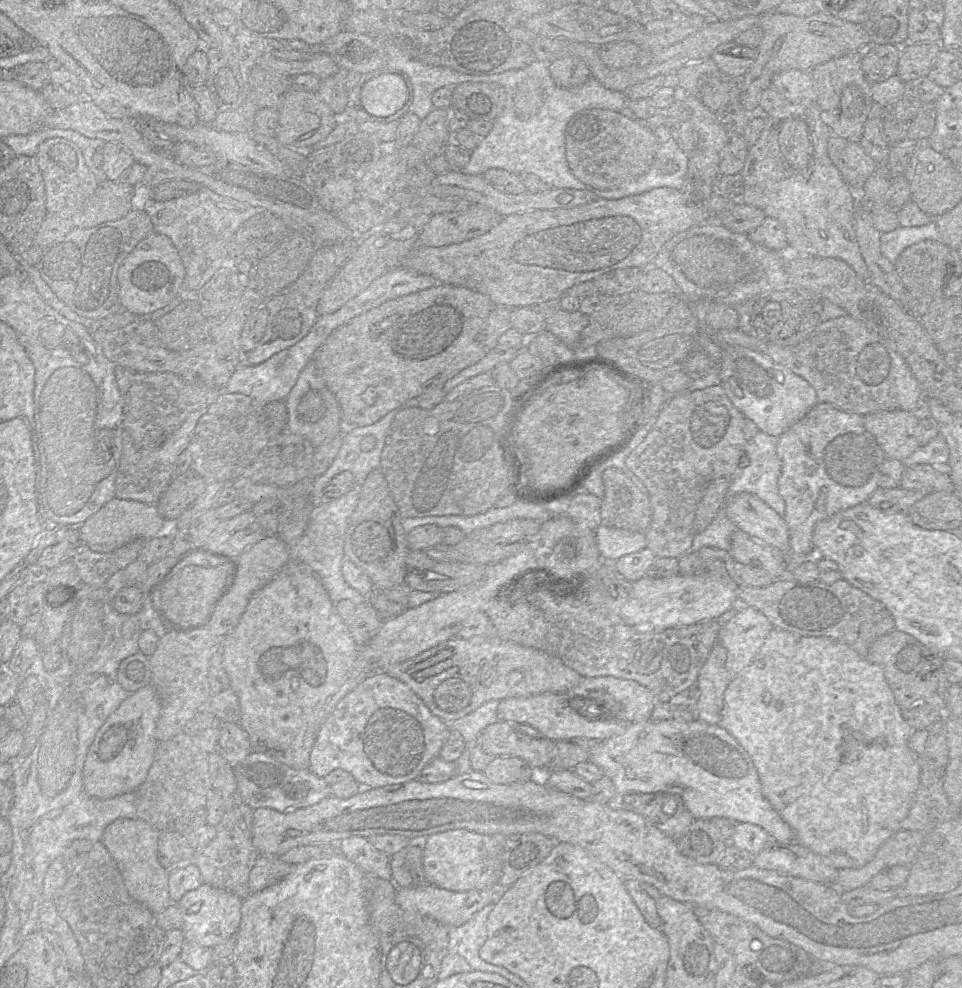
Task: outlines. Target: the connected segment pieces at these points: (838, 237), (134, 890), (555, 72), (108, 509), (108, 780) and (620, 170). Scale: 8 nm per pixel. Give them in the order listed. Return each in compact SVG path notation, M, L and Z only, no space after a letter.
M787 102L767 113L760 137L749 147L740 172L744 183L741 197L746 204L761 209L765 216L775 218L783 225L792 253L843 260L860 279L869 281L868 268L855 232L857 192L844 180L828 155L828 139L831 135L831 129L822 120L816 103Z
M118 818L105 828L100 841L116 862L130 896L154 915L173 903L169 895L169 870L158 860L159 832L143 820Z
M575 56L559 58L553 61L549 70L556 85L566 89L579 87L592 77L587 64Z
M114 498L80 526L80 541L92 551L110 553L136 539L166 535L171 525L159 514L156 505Z
M152 685L133 692L97 731L83 767L83 784L93 798L109 799L137 791L145 781L158 746L156 726L161 713L160 698Z
M586 109L576 113L566 128L566 154L572 173L584 184L611 190L640 177L651 167L658 142L653 130L621 112Z

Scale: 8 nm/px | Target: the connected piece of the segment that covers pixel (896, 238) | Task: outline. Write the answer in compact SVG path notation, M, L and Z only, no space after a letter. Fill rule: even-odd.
M934 220L922 226L898 226L893 231L882 233L880 238L881 252L894 264L907 247L923 240L942 242Z

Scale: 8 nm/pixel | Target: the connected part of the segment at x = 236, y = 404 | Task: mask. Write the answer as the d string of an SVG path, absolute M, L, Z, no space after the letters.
M224 391L210 405L196 424L186 448L191 456L189 470L202 477L207 484L213 481L231 483L236 478L244 475L270 440L264 419L263 406L242 393L228 393Z

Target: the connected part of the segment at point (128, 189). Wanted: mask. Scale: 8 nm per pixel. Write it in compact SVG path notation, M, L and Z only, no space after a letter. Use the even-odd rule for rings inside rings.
M116 181L99 184L84 207L72 217L75 227L91 228L125 217L133 210L135 187Z

